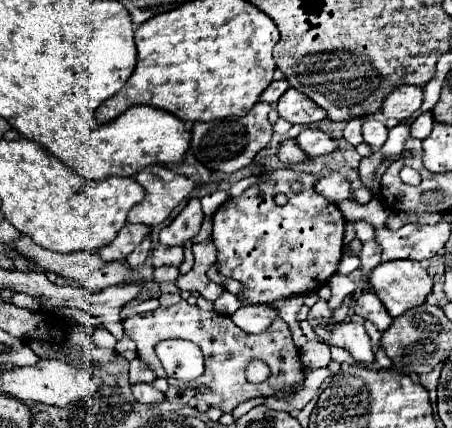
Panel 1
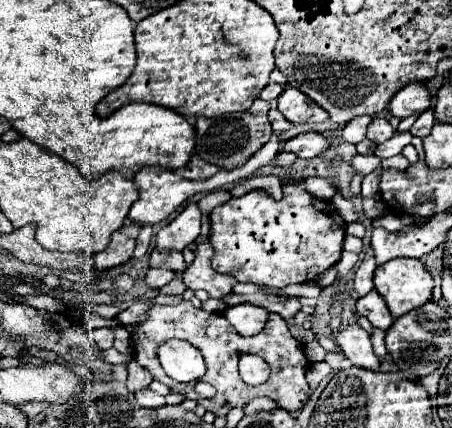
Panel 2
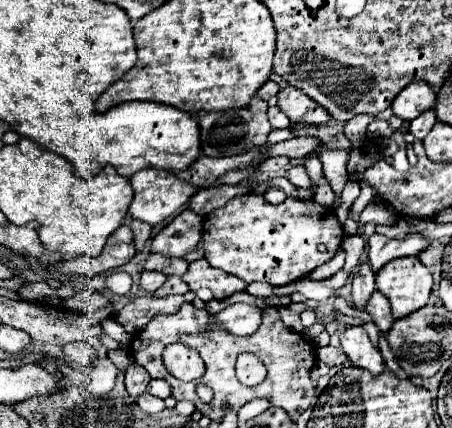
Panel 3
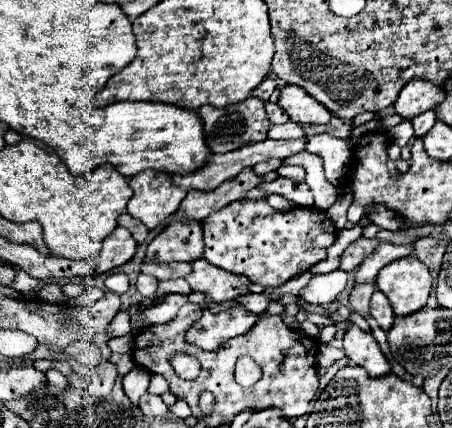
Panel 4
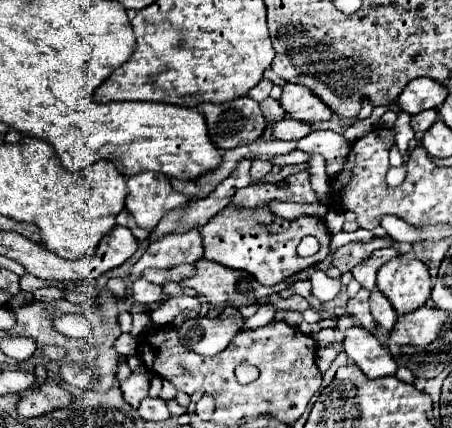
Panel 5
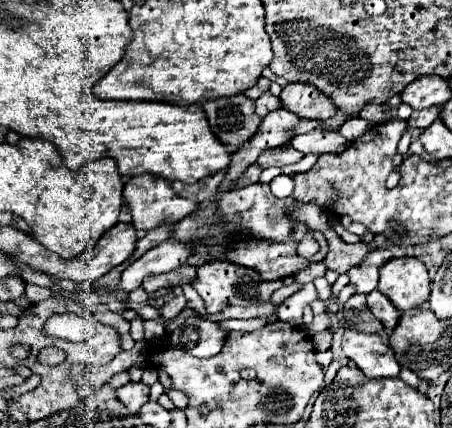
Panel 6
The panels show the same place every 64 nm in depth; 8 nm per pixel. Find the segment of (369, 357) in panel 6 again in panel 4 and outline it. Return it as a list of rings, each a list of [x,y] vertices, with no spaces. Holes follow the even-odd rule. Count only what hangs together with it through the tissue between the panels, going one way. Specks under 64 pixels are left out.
[[[350,326],[344,334],[344,352],[346,356],[368,370],[368,376],[378,378],[392,372],[392,366],[378,342],[372,338],[372,332],[364,332],[358,326]]]

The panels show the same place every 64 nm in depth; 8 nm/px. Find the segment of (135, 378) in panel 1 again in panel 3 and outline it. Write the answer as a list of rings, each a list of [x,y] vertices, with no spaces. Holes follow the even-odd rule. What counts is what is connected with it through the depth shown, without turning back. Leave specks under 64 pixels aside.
[[[132,364],[132,366],[126,368],[126,380],[124,380],[124,384],[126,384],[126,390],[128,390],[128,394],[132,398],[138,398],[140,392],[146,390],[148,382],[150,382],[148,372],[144,372],[144,368],[140,368],[138,364]]]

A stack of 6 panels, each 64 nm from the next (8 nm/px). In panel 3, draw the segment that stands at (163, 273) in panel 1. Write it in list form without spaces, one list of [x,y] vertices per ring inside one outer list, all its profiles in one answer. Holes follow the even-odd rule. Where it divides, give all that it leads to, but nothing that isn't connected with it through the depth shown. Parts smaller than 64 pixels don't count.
[[[142,272],[142,276],[140,276],[140,286],[142,286],[148,294],[152,294],[156,288],[160,288],[160,286],[164,284],[164,280],[166,280],[166,276],[160,274],[160,272]]]

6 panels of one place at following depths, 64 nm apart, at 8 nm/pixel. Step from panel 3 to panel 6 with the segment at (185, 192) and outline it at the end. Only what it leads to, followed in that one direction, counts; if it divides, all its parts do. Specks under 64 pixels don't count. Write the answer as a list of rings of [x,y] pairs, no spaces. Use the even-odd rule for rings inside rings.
[[[140,174],[140,176],[130,178],[124,186],[124,200],[130,206],[130,210],[134,212],[132,214],[134,228],[142,230],[142,232],[150,232],[150,230],[156,230],[160,226],[174,226],[184,216],[188,216],[190,212],[196,210],[196,204],[176,196],[170,182],[164,182],[164,180],[160,180],[158,176],[152,176],[152,174]]]

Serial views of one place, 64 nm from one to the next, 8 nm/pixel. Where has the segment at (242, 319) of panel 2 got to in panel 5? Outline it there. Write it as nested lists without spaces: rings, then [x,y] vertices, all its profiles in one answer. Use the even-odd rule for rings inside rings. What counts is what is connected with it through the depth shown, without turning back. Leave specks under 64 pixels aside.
[[[196,316],[178,328],[180,342],[200,356],[216,356],[230,344],[232,336],[242,328],[242,322],[244,320]]]

